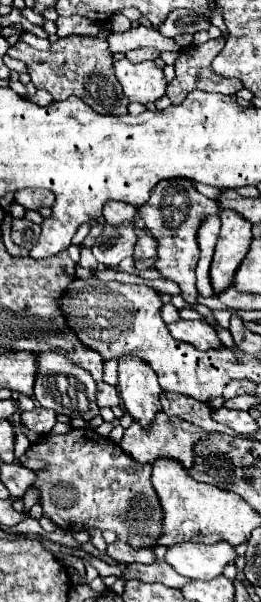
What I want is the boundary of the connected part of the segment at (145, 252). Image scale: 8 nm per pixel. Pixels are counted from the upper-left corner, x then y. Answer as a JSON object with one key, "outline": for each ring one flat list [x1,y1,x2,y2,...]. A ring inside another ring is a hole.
{"outline":[[138,231,138,247,134,249,134,261,154,257,154,239,150,239,148,231]]}

